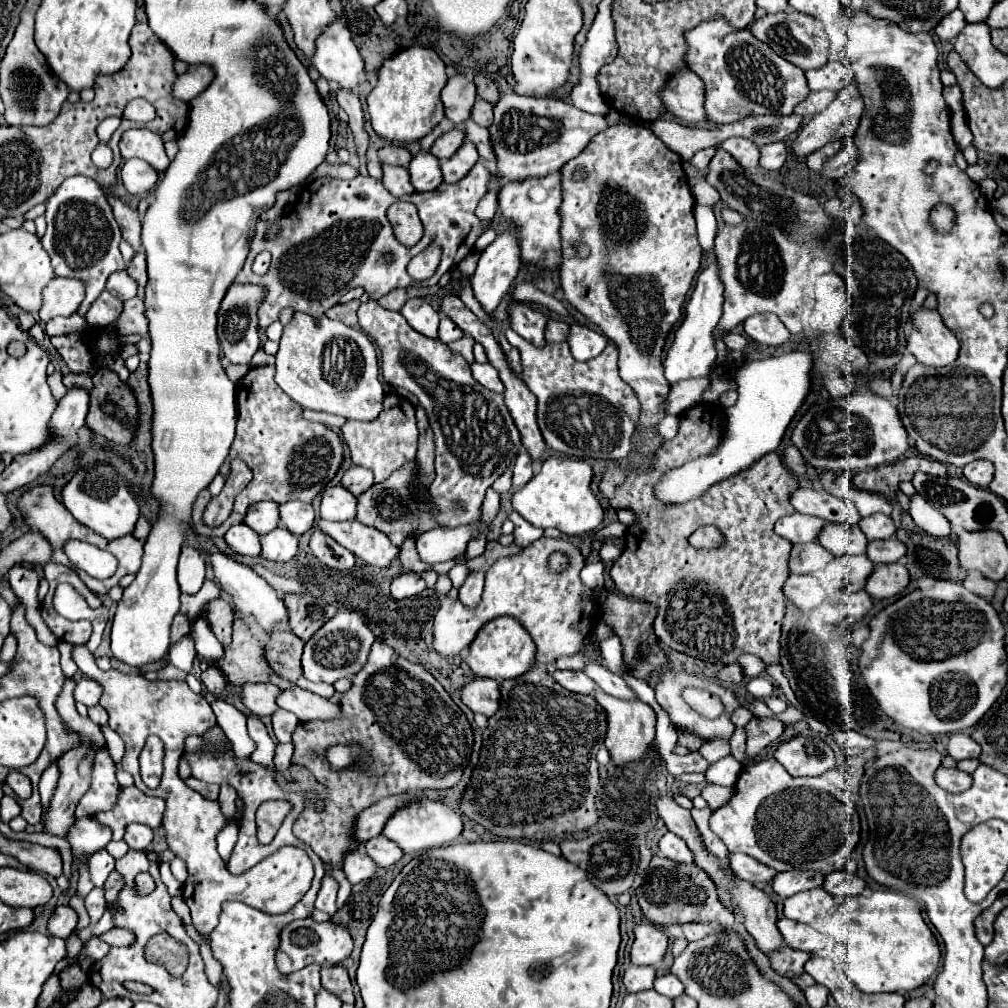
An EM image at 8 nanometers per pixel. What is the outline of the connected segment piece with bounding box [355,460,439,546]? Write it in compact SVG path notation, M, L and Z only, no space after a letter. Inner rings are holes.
M415 460L403 464L385 482L373 484L369 490L365 490L363 494L357 496L357 516L355 516L355 520L359 520L365 526L381 530L397 546L401 546L413 532L415 532L415 538L419 538L425 530L439 526L437 510L431 504L429 490L425 492L425 490L419 490L419 488L413 486L413 480L417 478L415 470L413 470L415 464L417 464Z

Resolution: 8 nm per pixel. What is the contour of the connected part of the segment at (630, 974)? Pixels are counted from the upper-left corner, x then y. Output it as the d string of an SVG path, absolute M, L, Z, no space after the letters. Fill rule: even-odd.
M629 966L623 976L623 984L627 992L643 992L651 990L655 980L655 968L653 966Z

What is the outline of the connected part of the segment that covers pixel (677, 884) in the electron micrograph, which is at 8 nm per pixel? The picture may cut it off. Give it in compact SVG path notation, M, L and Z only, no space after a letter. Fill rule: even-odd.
M655 854L655 856L653 856L653 862L649 862L649 872L647 872L647 876L643 878L643 884L635 890L635 896L637 896L637 902L639 902L639 906L641 906L641 912L643 912L653 924L663 926L663 924L713 922L713 920L715 920L719 926L723 926L723 928L727 928L727 930L739 932L739 934L743 936L743 940L747 942L747 948L749 948L751 956L755 956L755 962L757 962L759 970L763 972L763 976L767 976L769 980L773 980L775 984L779 984L797 1004L803 1004L803 1002L805 1002L803 994L799 992L799 988L797 988L791 980L787 980L787 978L783 978L783 976L779 976L779 974L775 974L775 972L771 970L769 958L767 958L763 952L759 952L759 948L755 948L753 938L747 934L747 930L745 930L743 924L737 920L737 916L735 916L731 910L727 910L727 908L719 902L717 890L715 890L715 884L711 882L711 878L707 878L707 874L705 874L701 868L697 868L695 864L679 864L679 862L671 862L671 860L663 858L663 856L657 856L657 854Z

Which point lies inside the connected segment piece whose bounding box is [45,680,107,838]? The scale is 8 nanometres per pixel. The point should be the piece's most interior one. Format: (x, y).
(76, 764)

